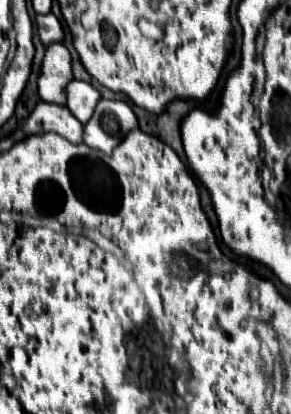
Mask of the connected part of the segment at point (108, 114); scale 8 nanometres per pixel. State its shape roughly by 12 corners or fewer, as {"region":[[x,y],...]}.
{"region":[[100,100],[84,144],[110,156],[138,128],[124,100]]}

